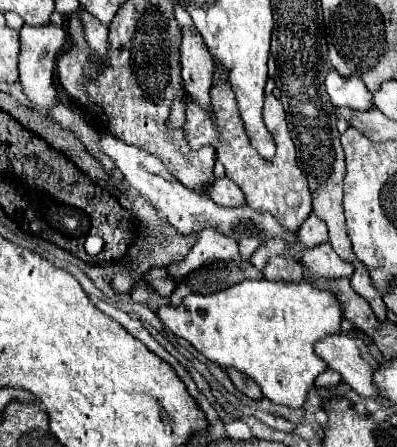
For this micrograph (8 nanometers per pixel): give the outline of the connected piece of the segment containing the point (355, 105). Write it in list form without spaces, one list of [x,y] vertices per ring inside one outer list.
[[[330,70],[324,84],[326,84],[326,92],[334,106],[352,108],[358,112],[368,112],[374,108],[372,92],[366,88],[366,84],[360,80],[360,76],[342,78],[338,72]]]

